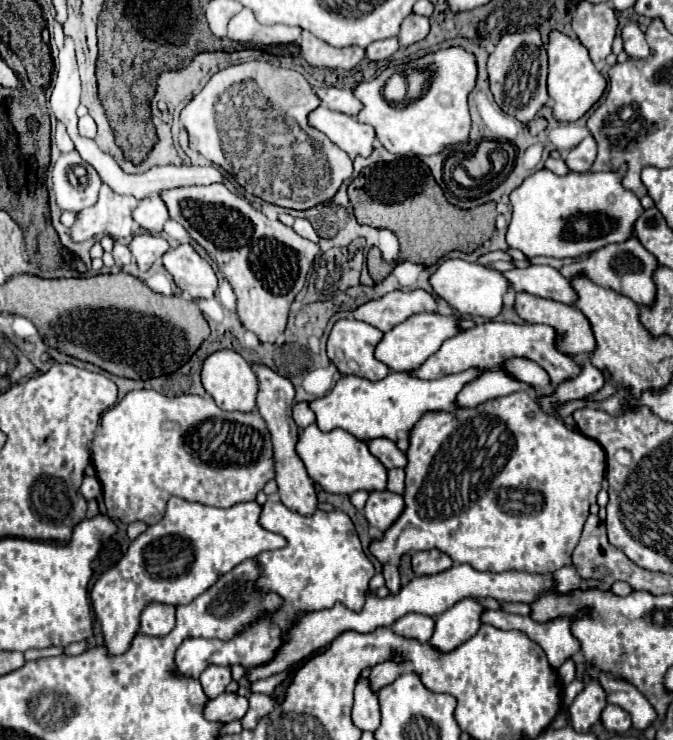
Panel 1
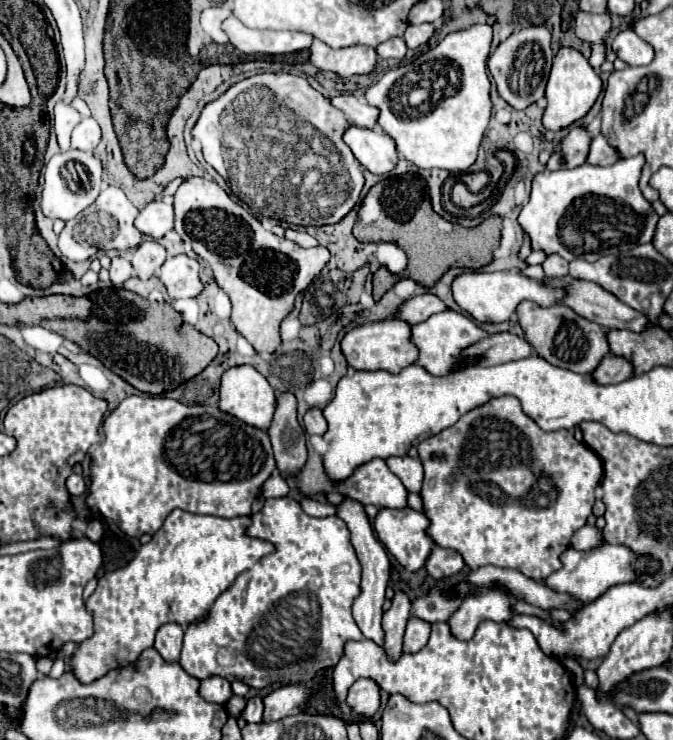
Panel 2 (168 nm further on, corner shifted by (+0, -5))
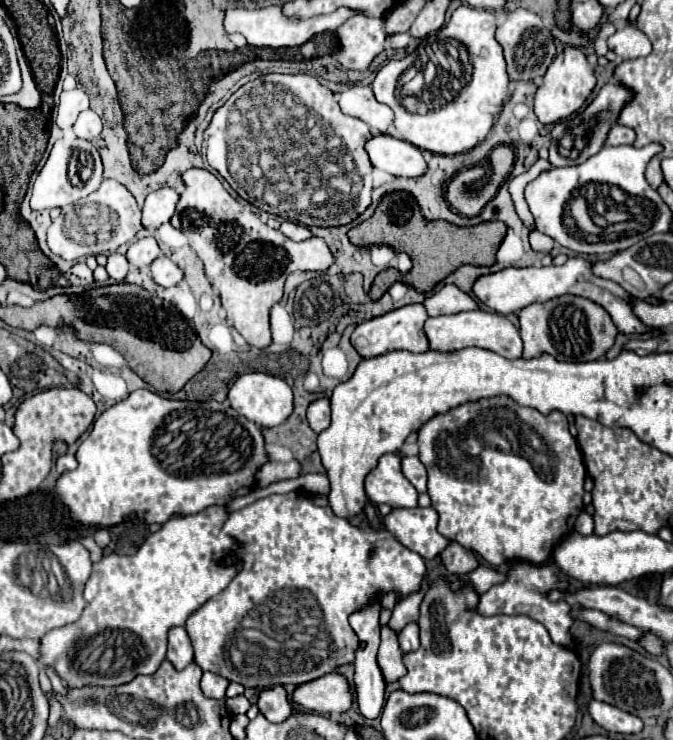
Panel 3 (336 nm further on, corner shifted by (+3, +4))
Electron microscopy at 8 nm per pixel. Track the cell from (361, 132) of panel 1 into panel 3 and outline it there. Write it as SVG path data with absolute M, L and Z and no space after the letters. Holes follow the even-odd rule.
M377 134L365 142L373 166L393 176L421 176L427 168L419 148L389 134Z

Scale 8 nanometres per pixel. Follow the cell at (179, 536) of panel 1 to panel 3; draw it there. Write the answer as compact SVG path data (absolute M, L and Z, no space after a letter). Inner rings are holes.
M209 506L209 508L205 508L205 510L201 510L201 512L197 512L197 514L187 514L187 516L181 516L181 514L173 514L173 516L171 516L171 518L169 518L169 520L167 520L167 522L165 522L165 524L163 524L163 526L161 526L161 530L159 530L159 532L155 532L155 534L151 534L151 536L149 536L149 538L147 538L147 540L145 540L145 542L143 542L143 546L141 546L141 548L139 548L139 552L135 552L135 554L133 554L133 556L119 556L119 554L109 554L109 556L103 556L103 558L101 558L101 562L97 562L97 564L93 564L93 572L91 572L91 576L89 576L89 580L87 580L87 584L85 584L85 594L83 594L83 596L85 596L85 600L87 600L87 608L85 608L85 610L83 610L83 616L81 616L81 618L79 618L79 620L77 620L77 622L75 622L75 624L69 624L69 626L65 626L65 628L55 628L55 630L51 630L51 632L47 632L47 634L45 634L45 636L43 636L43 638L41 638L41 658L39 658L39 660L41 660L41 664L51 664L51 666L53 666L53 668L55 668L55 672L57 672L57 674L59 674L59 676L61 676L61 678L63 678L63 680L65 680L65 682L67 682L67 684L69 684L69 686L85 686L85 684L95 684L95 686L119 686L119 684L125 684L125 682L129 682L129 680L133 680L133 678L135 678L135 676L137 676L137 674L153 674L153 672L155 672L155 670L157 670L157 668L159 668L159 664L161 664L161 662L163 662L163 660L165 660L165 652L167 652L167 630L169 630L169 628L171 628L171 626L183 626L183 624L185 624L185 620L187 620L187 618L189 618L189 614L191 614L191 612L195 612L195 610L197 610L197 608L199 608L199 606L203 606L203 604L205 604L205 602L207 602L207 600L209 600L209 598L213 598L213 596L215 596L215 594L219 594L219 592L221 592L221 590L225 590L225 588L227 588L227 584L229 584L229 582L231 582L231 580L233 580L233 576L235 576L235 574L237 574L237 554L235 554L235 552L237 552L237 548L239 548L239 544L237 544L237 540L233 540L233 536L225 536L225 534L223 534L223 532L221 532L221 528L223 528L223 524L225 524L225 520L227 520L227 518L229 518L229 512L227 512L227 508L225 508L225 506ZM225 552L233 552L233 554L235 554L235 556L233 556L233 568L221 568L221 564L217 564L217 560L221 560L221 556L225 556Z

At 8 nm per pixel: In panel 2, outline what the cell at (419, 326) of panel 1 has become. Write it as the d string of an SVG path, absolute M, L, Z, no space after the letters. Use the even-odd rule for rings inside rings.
M456 311L436 313L428 321L422 321L422 323L412 327L412 341L420 349L418 365L424 365L424 369L428 369L432 375L450 375L452 371L460 371L466 365L476 363L478 361L476 357L470 357L470 359L462 361L460 353L466 347L470 347L470 345L486 339L486 337L488 337L488 333L482 327L478 327L470 317L466 317L462 313L456 313Z

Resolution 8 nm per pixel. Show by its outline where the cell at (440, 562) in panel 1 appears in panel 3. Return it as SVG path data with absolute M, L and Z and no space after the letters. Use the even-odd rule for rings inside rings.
M449 542L449 548L445 548L445 552L441 552L441 562L451 574L455 574L455 572L461 572L461 574L471 572L479 564L475 554L471 550L465 550L457 542Z

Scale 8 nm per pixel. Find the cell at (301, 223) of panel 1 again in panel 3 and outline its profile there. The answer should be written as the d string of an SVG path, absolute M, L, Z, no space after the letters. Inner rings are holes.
M283 222L283 224L281 224L281 232L283 232L287 238L295 240L295 242L301 242L301 240L311 238L309 228L305 228L305 226L301 226L301 224L295 224L295 222Z

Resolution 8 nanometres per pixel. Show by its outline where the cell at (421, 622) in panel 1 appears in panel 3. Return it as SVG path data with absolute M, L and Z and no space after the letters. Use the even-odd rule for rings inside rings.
M407 624L401 632L399 632L399 644L403 652L411 652L419 648L419 624Z

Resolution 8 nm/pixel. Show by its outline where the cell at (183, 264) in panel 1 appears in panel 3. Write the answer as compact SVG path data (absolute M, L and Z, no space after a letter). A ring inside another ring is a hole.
M161 254L157 260L153 260L153 264L151 264L151 274L153 274L153 280L155 280L159 286L163 286L163 288L177 286L177 284L183 280L183 276L185 276L183 268L175 266L165 254Z

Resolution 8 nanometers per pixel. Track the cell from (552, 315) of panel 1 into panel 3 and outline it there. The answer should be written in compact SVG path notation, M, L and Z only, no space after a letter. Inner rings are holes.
M559 296L549 302L535 302L525 306L519 312L521 322L521 340L523 340L523 358L535 358L543 352L551 354L557 360L565 362L589 362L599 360L613 346L617 336L617 326L611 316L595 304L581 296Z

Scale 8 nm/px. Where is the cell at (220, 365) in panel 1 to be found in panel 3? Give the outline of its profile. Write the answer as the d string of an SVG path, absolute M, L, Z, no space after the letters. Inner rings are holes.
M247 372L247 374L237 376L233 386L229 388L227 400L229 400L231 408L235 408L241 416L245 416L247 420L251 420L263 428L279 426L293 412L293 392L287 386L287 382L281 378L263 374L263 372Z

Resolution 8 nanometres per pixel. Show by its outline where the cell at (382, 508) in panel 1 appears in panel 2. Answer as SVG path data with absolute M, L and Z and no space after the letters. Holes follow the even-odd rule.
M410 507L408 509L380 509L378 517L374 519L376 535L380 537L384 547L398 559L398 563L406 571L418 571L420 567L424 567L424 563L434 547L434 539L428 535L428 527L430 527L428 517Z

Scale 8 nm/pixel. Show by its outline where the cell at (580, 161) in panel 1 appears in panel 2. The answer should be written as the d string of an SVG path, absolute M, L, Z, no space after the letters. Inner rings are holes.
M598 133L594 139L592 139L592 145L590 145L590 155L588 155L588 163L592 165L612 165L620 159L620 153L608 143L608 139Z

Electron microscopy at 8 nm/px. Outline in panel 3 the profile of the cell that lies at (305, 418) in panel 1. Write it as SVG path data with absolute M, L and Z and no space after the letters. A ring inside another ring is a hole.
M317 398L309 404L307 408L307 420L309 420L309 426L315 430L315 432L321 432L325 430L329 424L331 424L331 408L329 408L329 400L327 398Z

